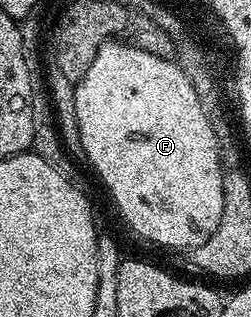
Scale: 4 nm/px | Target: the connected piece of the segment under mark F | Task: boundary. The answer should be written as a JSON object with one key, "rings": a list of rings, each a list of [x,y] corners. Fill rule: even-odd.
{"rings":[[[106,40],[72,91],[82,154],[106,185],[122,218],[142,238],[170,250],[193,252],[216,232],[224,212],[224,173],[217,155],[214,123],[196,88],[168,60],[126,40]]]}

